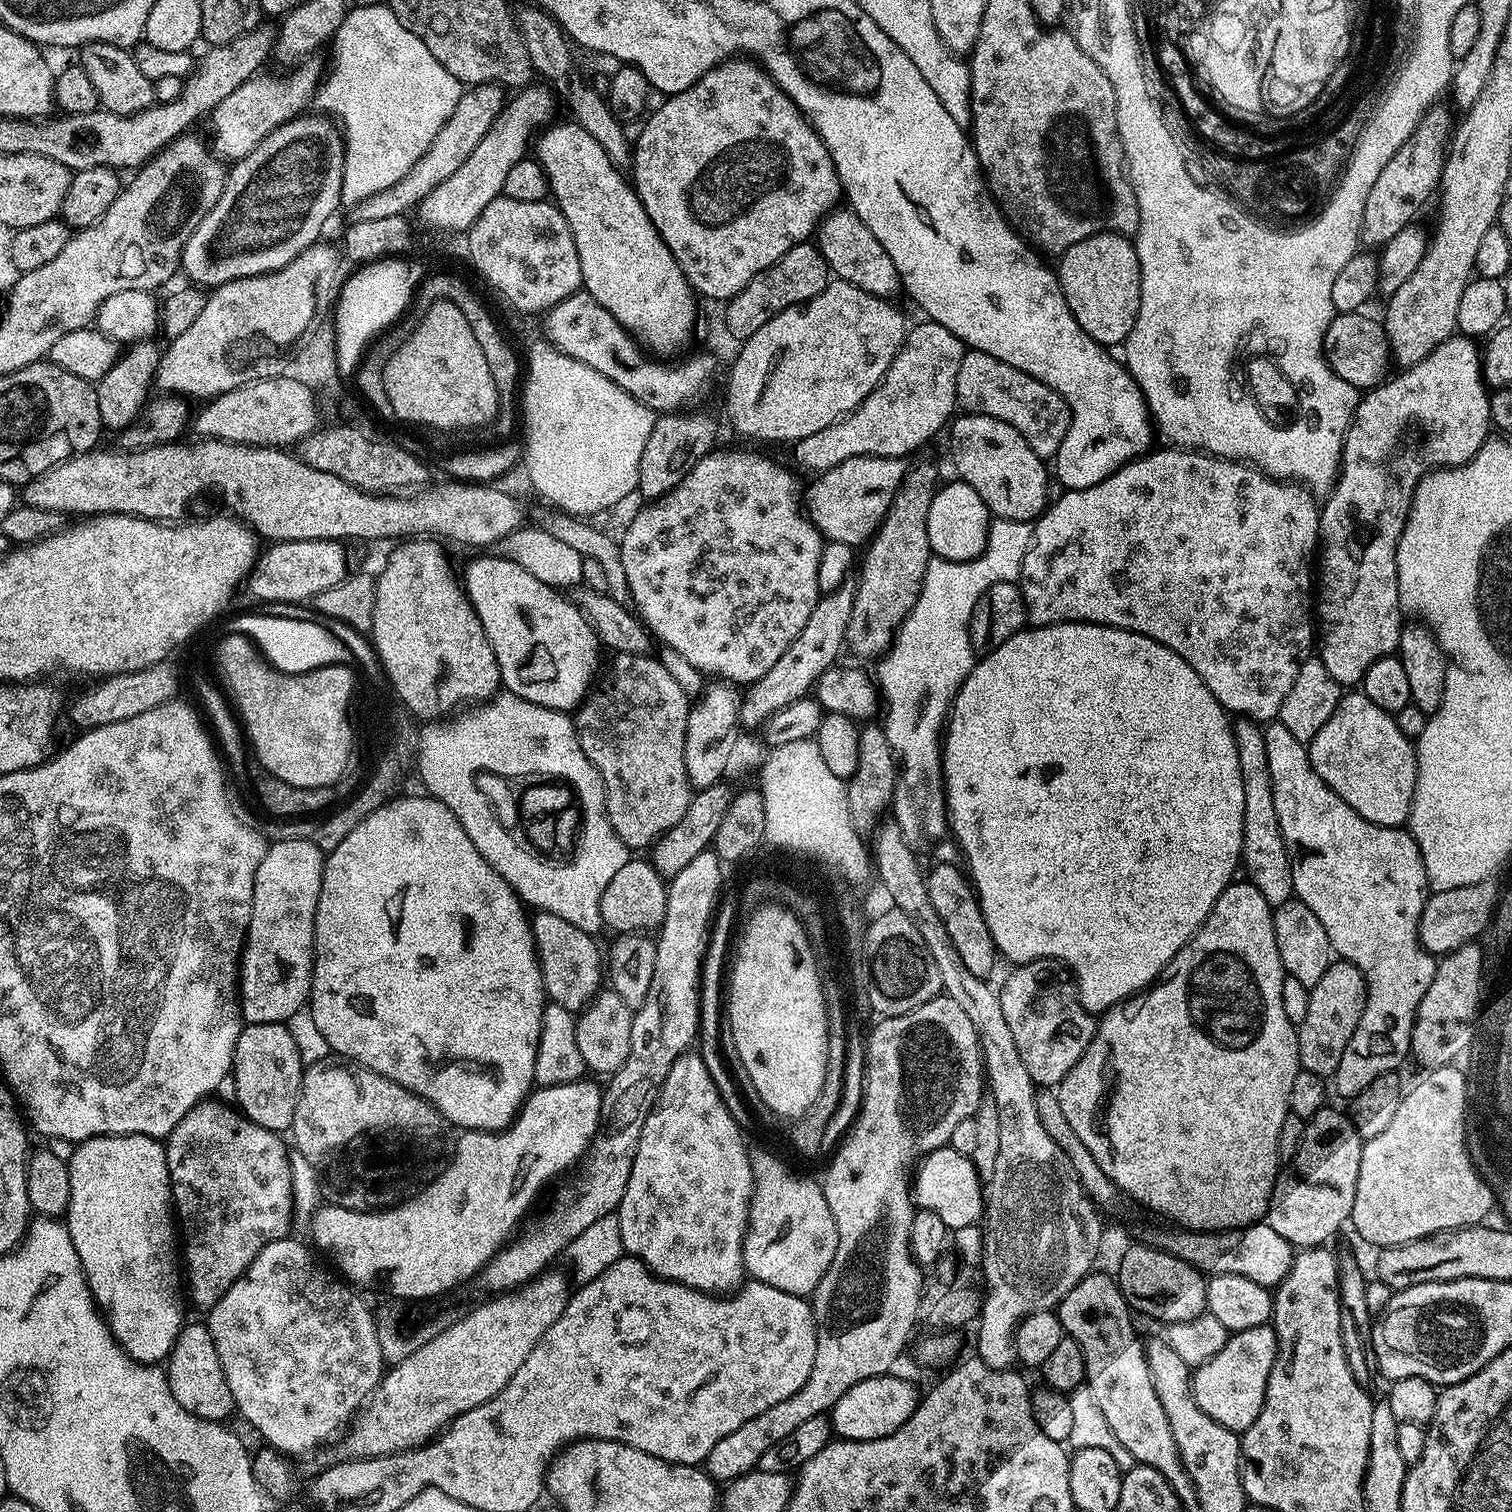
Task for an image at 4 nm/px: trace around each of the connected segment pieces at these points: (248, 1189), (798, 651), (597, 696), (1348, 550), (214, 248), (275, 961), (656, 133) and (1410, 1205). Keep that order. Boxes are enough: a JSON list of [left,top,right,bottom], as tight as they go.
[[164,1098,294,1310],[740,582,856,729],[574,652,694,850],[1314,334,1493,686],[179,114,344,290],[238,838,325,1024],[630,58,841,302],[1350,1066,1494,1250]]

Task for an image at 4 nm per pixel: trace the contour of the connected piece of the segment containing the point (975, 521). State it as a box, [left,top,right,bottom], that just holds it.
[926,478,990,562]

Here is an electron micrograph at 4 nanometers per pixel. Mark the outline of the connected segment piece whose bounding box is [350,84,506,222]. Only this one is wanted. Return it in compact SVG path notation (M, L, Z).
M477 84L461 91L458 106L454 106L454 114L446 118L430 150L426 150L426 154L422 154L422 158L418 158L418 162L410 166L410 174L394 182L394 186L388 186L386 190L378 190L378 194L370 194L370 198L358 202L351 209L351 219L370 222L370 218L394 218L411 213L411 208L413 211L419 206L426 198L426 194L434 190L434 186L442 186L442 182L446 182L446 178L450 178L450 174L454 174L454 170L458 170L458 166L462 166L462 162L470 158L474 146L482 142L486 130L490 130L496 115L504 109L505 103L506 92L499 84Z

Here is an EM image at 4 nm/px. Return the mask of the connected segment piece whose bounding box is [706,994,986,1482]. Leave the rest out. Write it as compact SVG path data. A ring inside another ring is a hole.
M943 994L935 996L930 1002L918 1006L901 1016L885 1016L877 1019L877 1024L873 1026L872 1033L866 1039L866 1083L864 1085L863 1104L860 1107L859 1115L850 1131L844 1136L842 1143L835 1149L832 1161L828 1164L828 1173L822 1179L822 1187L826 1194L826 1202L830 1206L830 1214L834 1214L834 1226L838 1230L838 1250L834 1250L834 1262L830 1262L830 1270L818 1282L816 1291L810 1297L812 1313L816 1319L816 1337L818 1338L818 1350L814 1350L814 1370L810 1370L810 1378L806 1378L806 1386L798 1390L798 1394L790 1394L786 1402L778 1402L778 1406L770 1406L770 1410L762 1410L762 1414L757 1414L755 1418L750 1418L734 1434L726 1434L714 1450L710 1450L706 1461L706 1471L713 1480L717 1482L731 1482L740 1476L745 1476L747 1472L753 1471L759 1465L762 1454L774 1446L774 1442L786 1438L786 1434L798 1430L798 1426L805 1424L810 1418L818 1418L831 1413L838 1398L850 1390L850 1386L858 1386L858 1382L866 1382L866 1378L875 1376L887 1376L893 1371L896 1359L900 1356L900 1351L908 1344L908 1335L912 1332L912 1327L916 1324L916 1315L921 1315L920 1291L924 1288L924 1276L921 1265L914 1259L912 1250L912 1217L914 1215L914 1192L910 1187L910 1173L915 1169L918 1161L933 1152L935 1148L943 1148L948 1144L950 1134L958 1126L958 1122L971 1120L975 1117L980 1108L980 1101L986 1096L986 1073L984 1071L984 1051L980 1049L980 1039L974 1030L974 1022L966 1015L966 1010L954 1002L954 998Z

